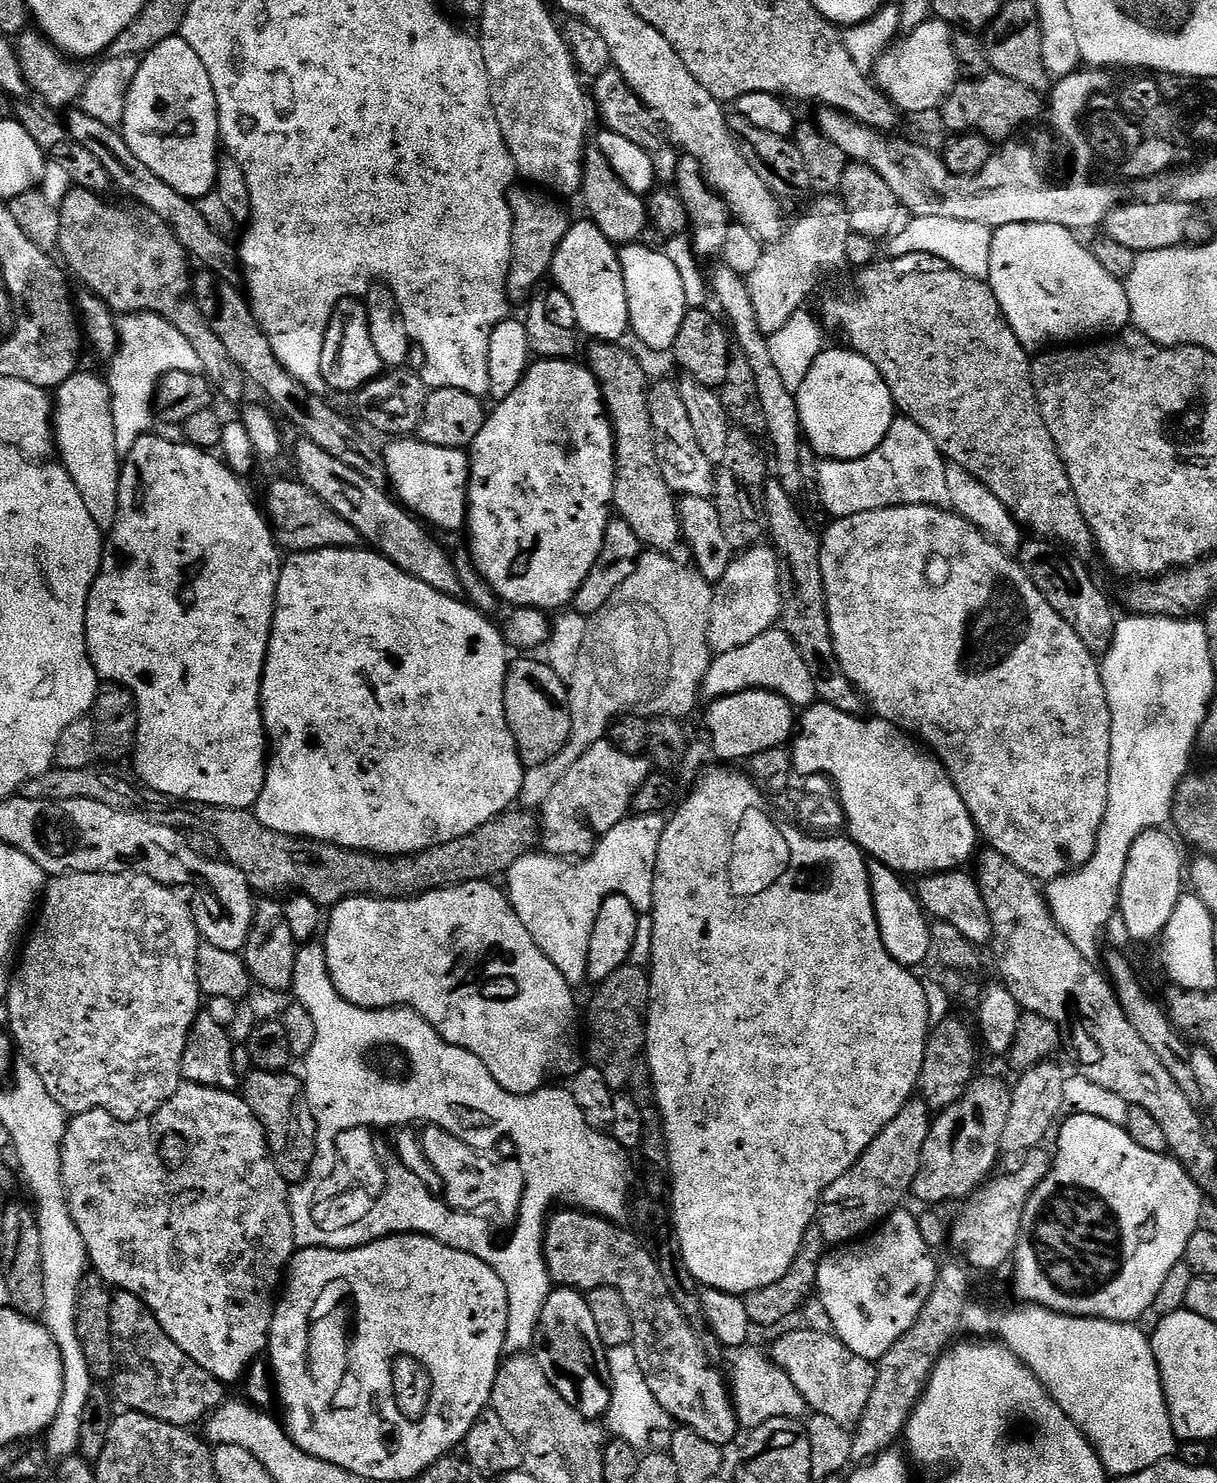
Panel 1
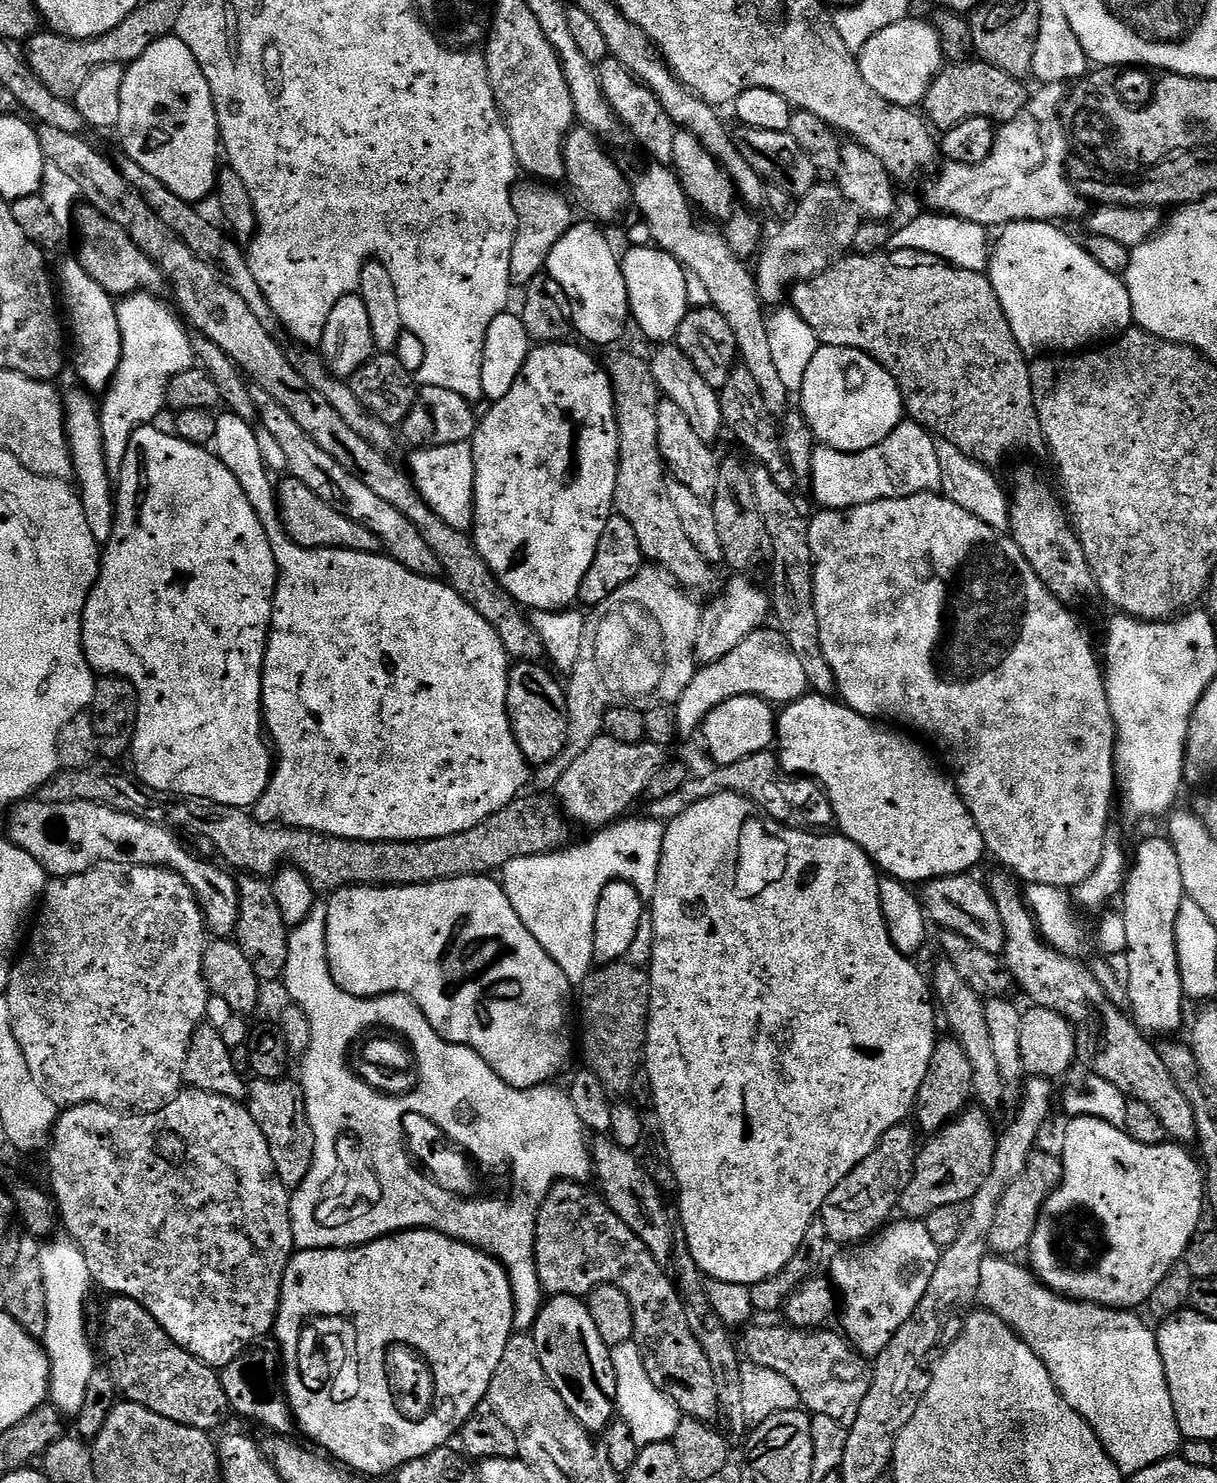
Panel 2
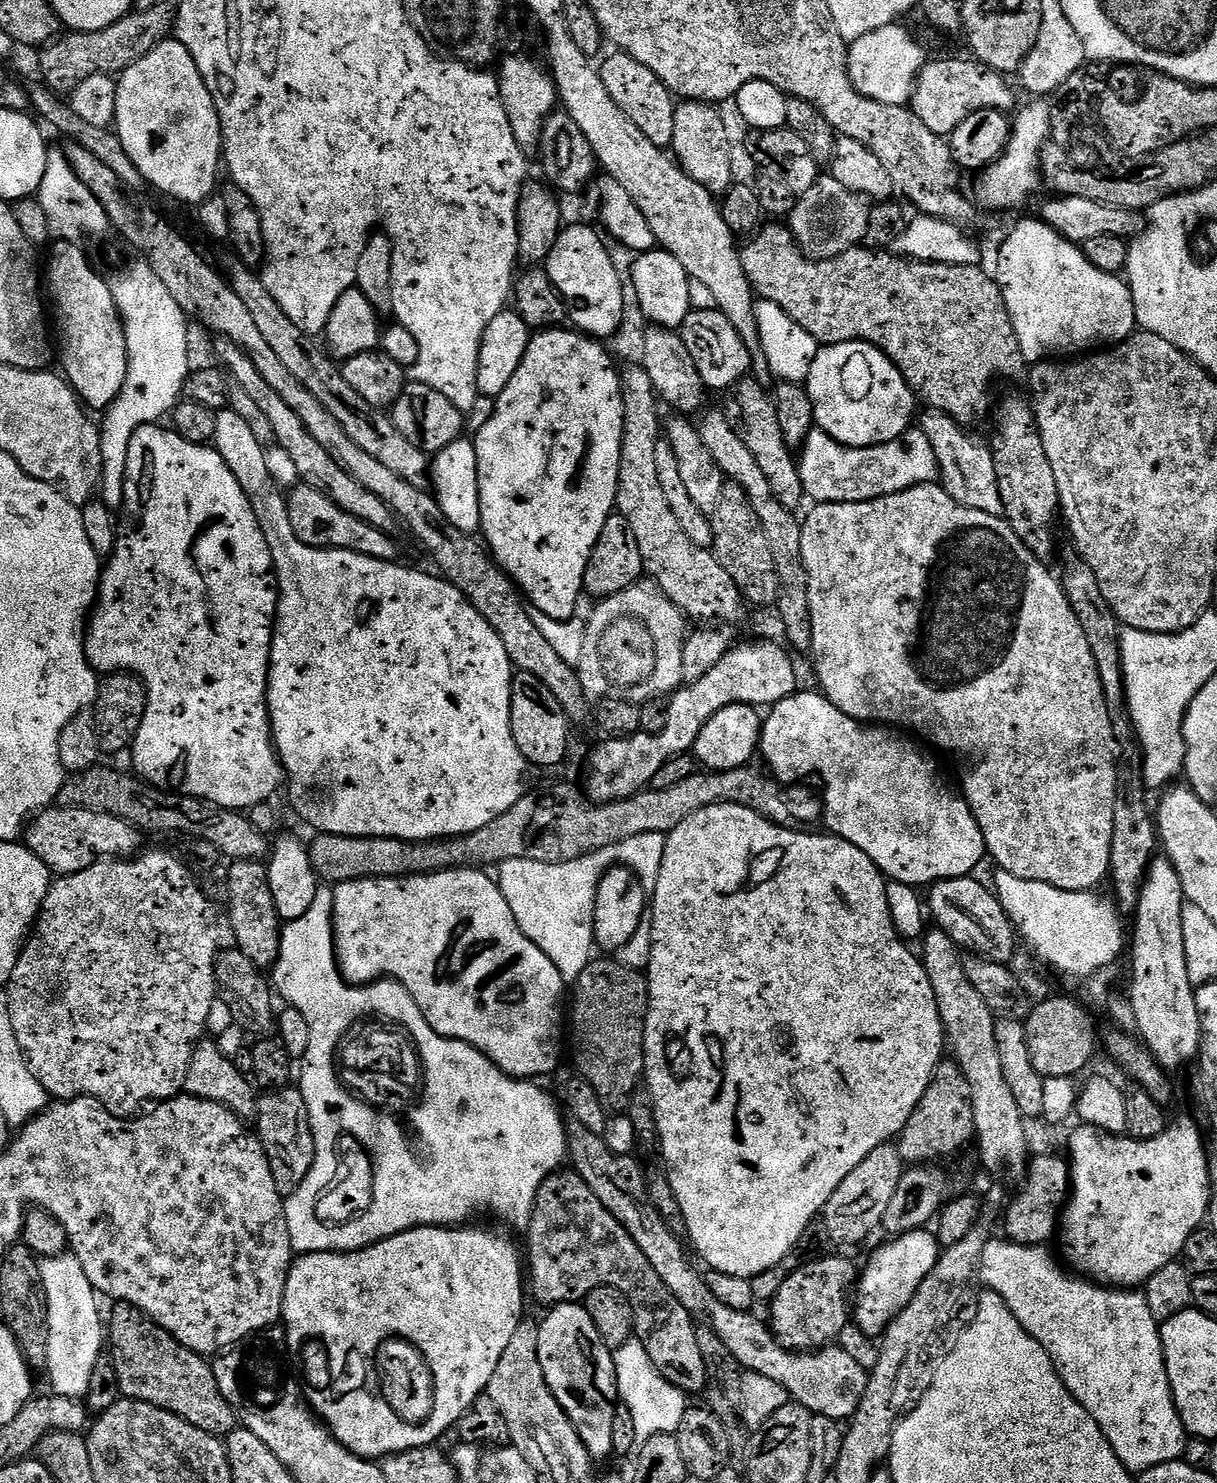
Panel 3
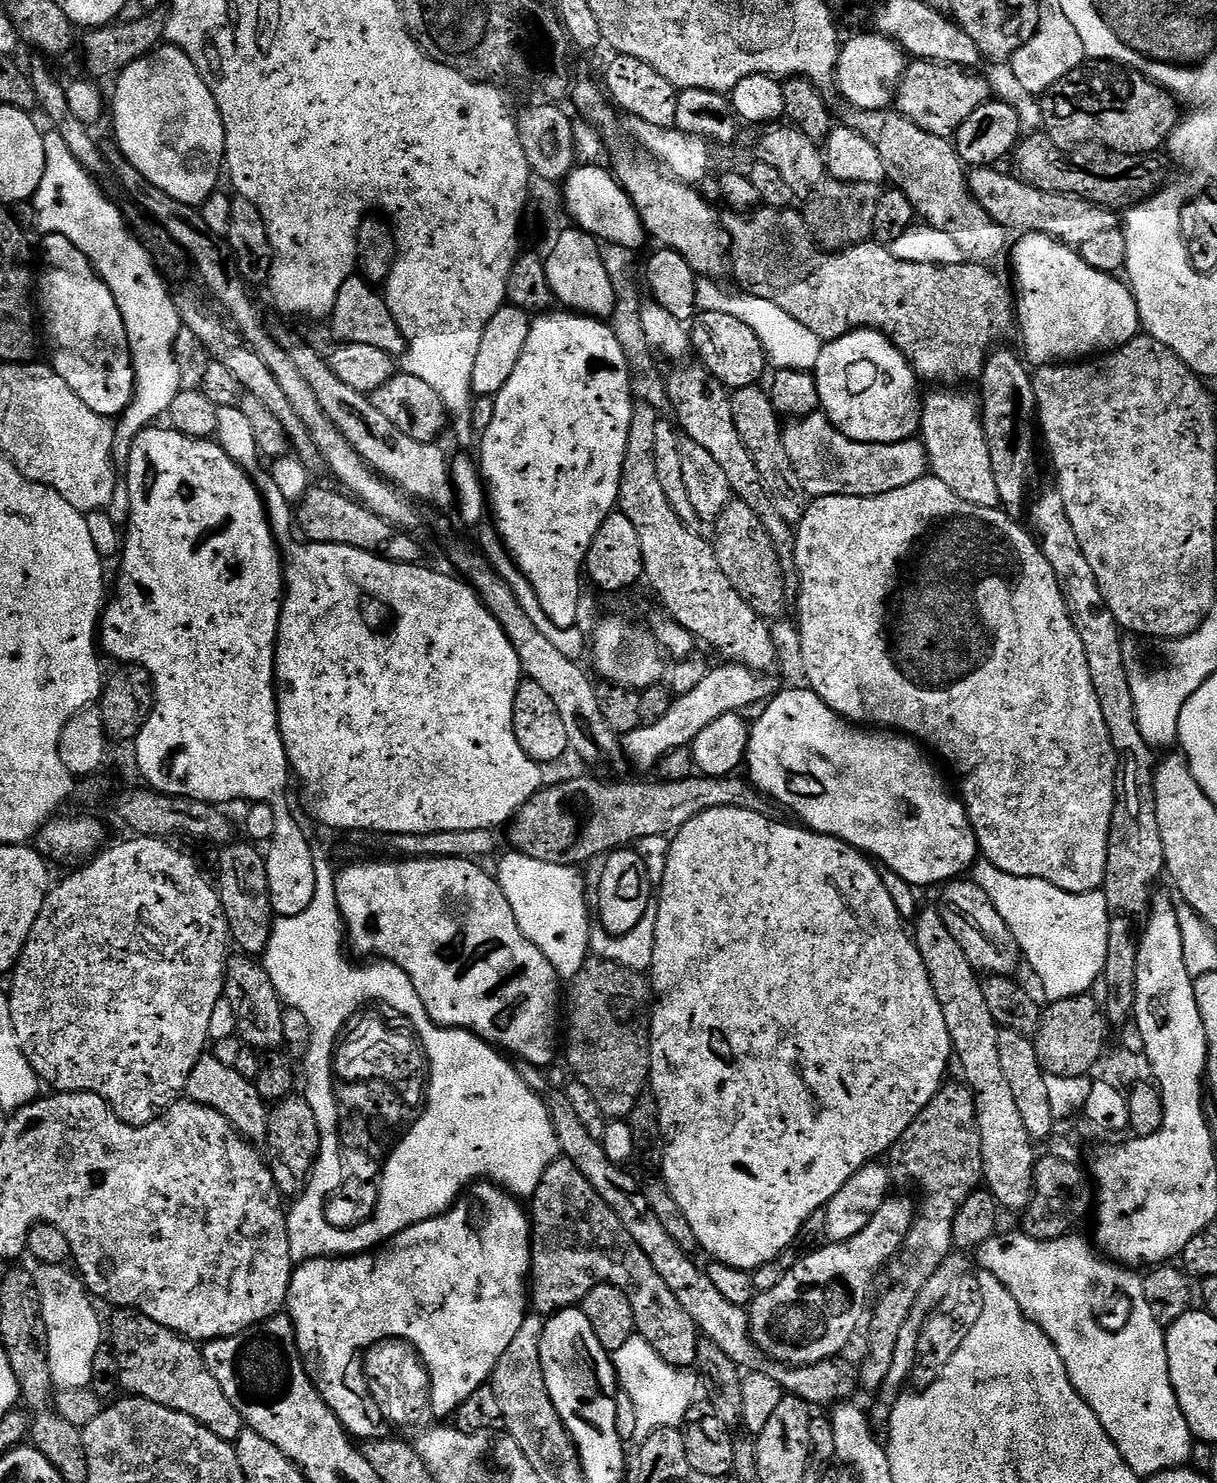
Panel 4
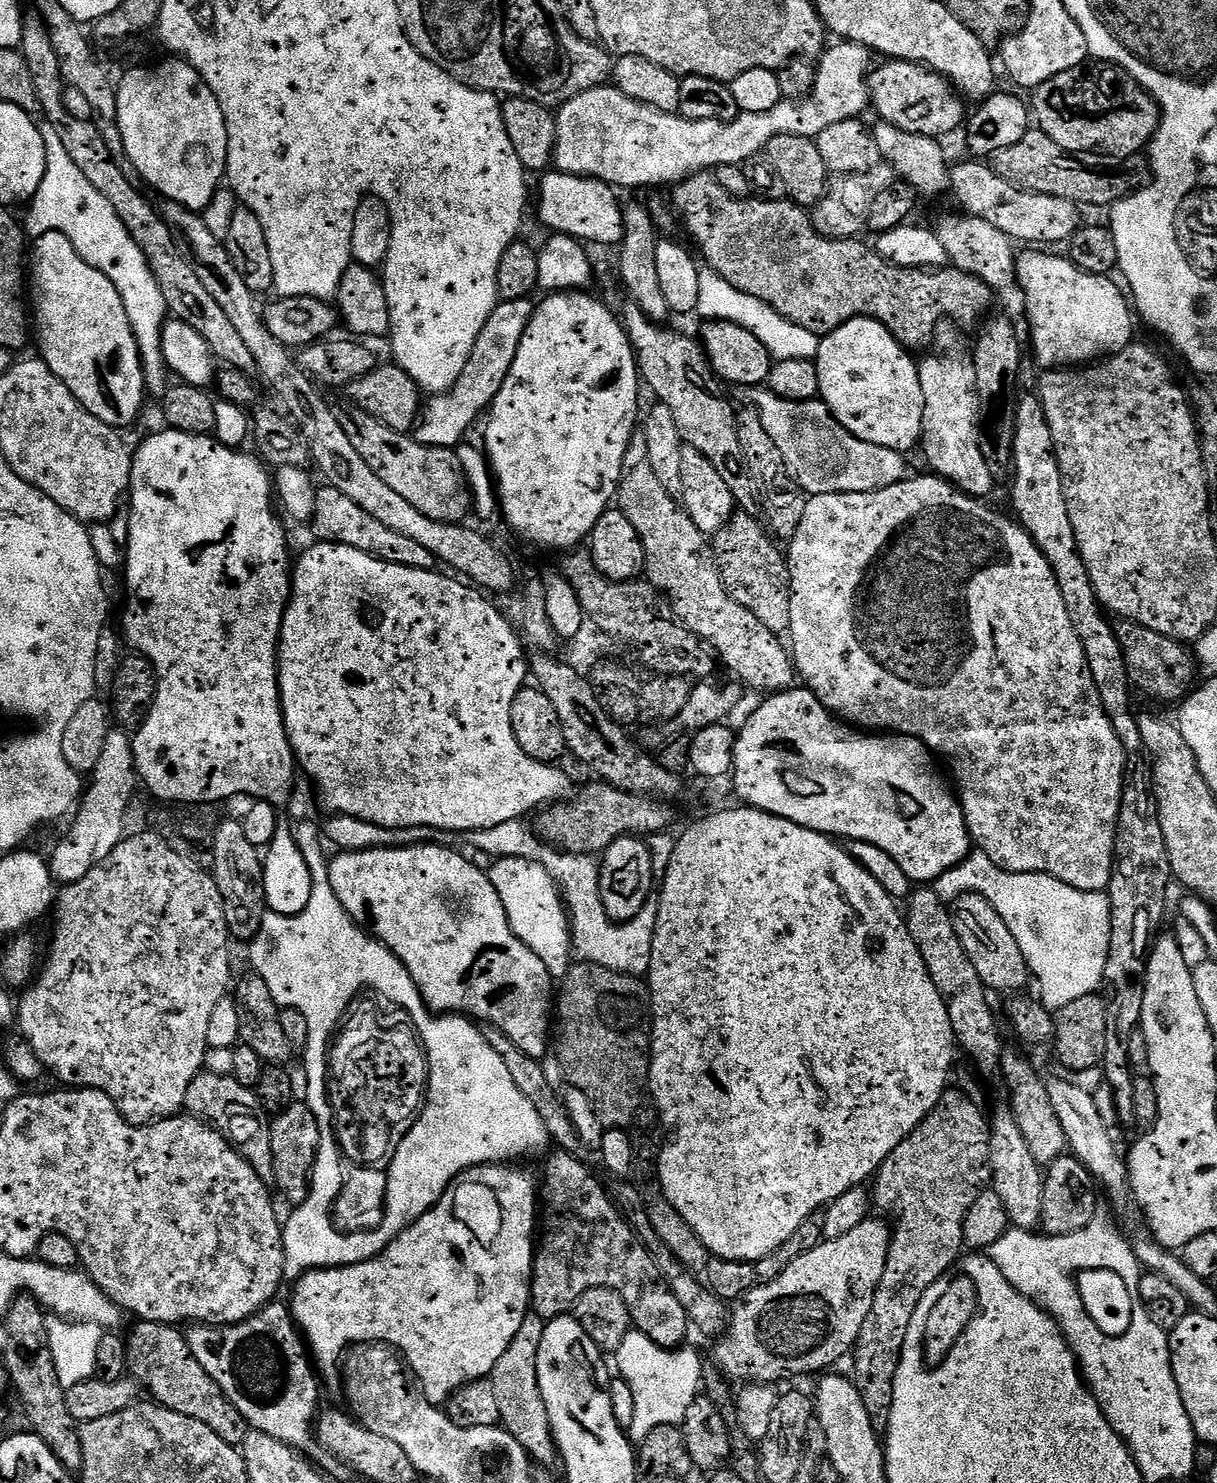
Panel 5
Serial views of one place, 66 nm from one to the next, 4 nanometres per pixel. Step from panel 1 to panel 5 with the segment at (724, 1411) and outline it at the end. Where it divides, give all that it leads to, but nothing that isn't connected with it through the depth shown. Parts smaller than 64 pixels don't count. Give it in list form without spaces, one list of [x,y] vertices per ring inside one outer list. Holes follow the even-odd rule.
[[[559,1150],[553,1153],[544,1164],[544,1180],[542,1176],[542,1183],[538,1188],[538,1200],[542,1205],[542,1235],[539,1237],[532,1261],[531,1311],[538,1313],[547,1322],[556,1316],[571,1313],[576,1300],[582,1298],[586,1290],[609,1288],[622,1294],[630,1310],[635,1331],[646,1334],[650,1342],[663,1348],[675,1350],[681,1347],[687,1341],[684,1339],[687,1338],[688,1332],[690,1333],[686,1310],[682,1310],[682,1302],[674,1298],[668,1281],[628,1223],[625,1213],[620,1211],[609,1189],[603,1188],[599,1178],[579,1160],[581,1157],[577,1153]]]

